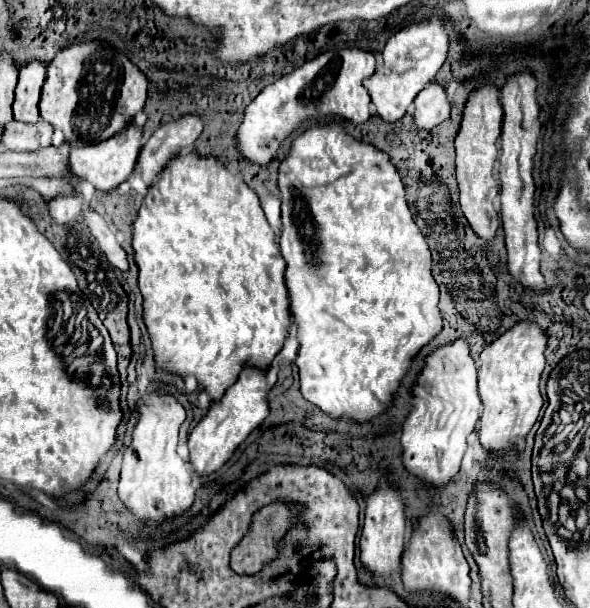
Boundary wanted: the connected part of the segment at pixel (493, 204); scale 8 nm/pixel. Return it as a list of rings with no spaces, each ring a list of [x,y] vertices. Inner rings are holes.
[[[493,86],[477,88],[465,106],[465,114],[461,120],[461,128],[455,140],[457,148],[457,184],[459,184],[459,204],[463,216],[467,218],[469,226],[473,228],[475,236],[485,242],[497,238],[501,230],[501,218],[497,210],[497,196],[499,196],[499,182],[495,178],[495,164],[499,156],[499,136],[501,136],[501,120],[503,110],[497,100],[497,90]]]

